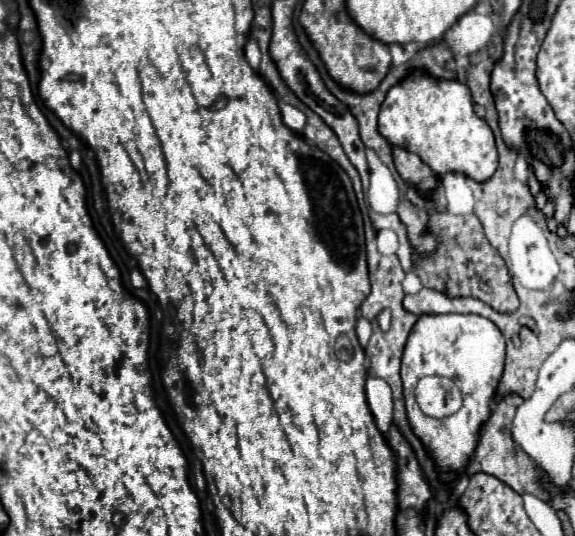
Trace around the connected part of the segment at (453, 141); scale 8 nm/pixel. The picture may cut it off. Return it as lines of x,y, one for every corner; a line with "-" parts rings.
413,70
387,92
379,122
379,132
391,146
417,154
439,176
459,172
477,182
487,182
497,170
493,132
475,114
471,90
461,82
435,80
421,70

